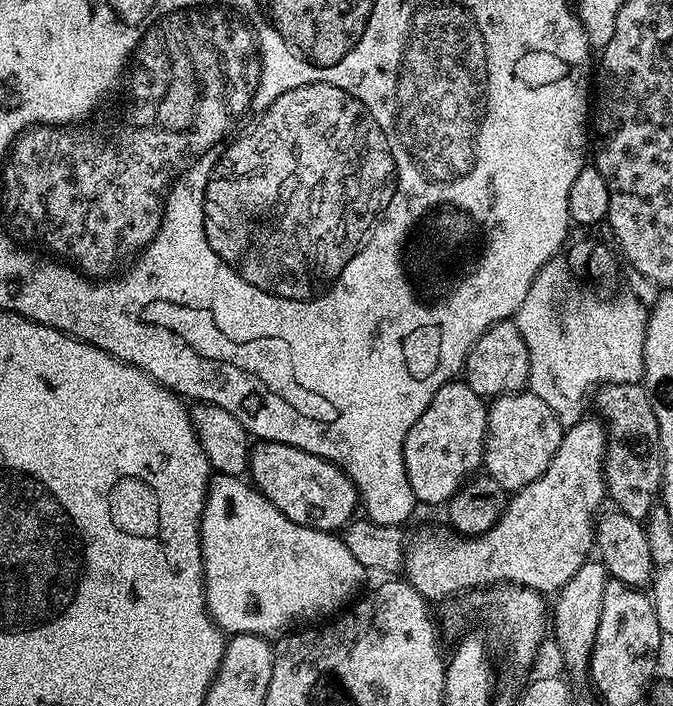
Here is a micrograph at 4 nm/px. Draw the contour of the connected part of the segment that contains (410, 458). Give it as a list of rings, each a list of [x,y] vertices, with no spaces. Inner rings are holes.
[[[463,379],[448,381],[430,398],[430,406],[422,410],[422,418],[410,426],[410,434],[404,439],[404,469],[410,482],[410,490],[414,490],[417,501],[424,504],[447,505],[453,494],[464,485],[484,463],[484,439],[488,437],[488,404],[485,397],[474,394]]]

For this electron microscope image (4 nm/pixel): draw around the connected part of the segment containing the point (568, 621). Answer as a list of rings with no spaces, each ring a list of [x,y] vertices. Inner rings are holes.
[[[589,558],[582,566],[578,566],[574,578],[566,582],[559,592],[555,593],[556,606],[551,607],[550,628],[556,631],[554,641],[561,650],[563,667],[587,669],[592,657],[594,638],[598,634],[598,618],[602,618],[602,594],[606,594],[609,582],[608,570],[604,561],[599,558]]]

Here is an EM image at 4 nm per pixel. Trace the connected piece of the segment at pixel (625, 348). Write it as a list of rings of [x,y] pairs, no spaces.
[[[560,258],[550,260],[546,267],[537,274],[534,282],[530,286],[530,294],[526,294],[526,302],[522,302],[522,306],[518,306],[515,314],[515,322],[518,330],[522,330],[522,339],[526,341],[526,350],[530,354],[530,374],[528,375],[528,388],[538,398],[542,398],[542,402],[546,402],[546,406],[550,406],[550,410],[554,410],[554,414],[560,419],[560,425],[563,428],[574,426],[585,415],[584,399],[591,397],[597,391],[598,386],[605,384],[639,384],[644,379],[644,347],[646,346],[646,326],[648,325],[649,309],[640,305],[640,300],[630,293],[624,292],[621,296],[612,296],[609,300],[603,300],[600,296],[595,296],[592,292],[583,292],[582,289],[576,288],[572,292],[572,276],[568,273],[568,268],[563,264]]]

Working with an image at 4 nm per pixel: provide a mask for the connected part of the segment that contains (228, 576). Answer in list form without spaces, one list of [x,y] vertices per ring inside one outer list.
[[[216,474],[211,477],[208,497],[200,519],[200,557],[204,563],[204,600],[208,603],[208,612],[212,616],[212,620],[225,634],[254,634],[265,638],[279,638],[297,626],[312,626],[317,622],[327,621],[329,618],[335,617],[361,591],[361,589],[359,590],[360,583],[366,576],[366,570],[360,565],[358,558],[354,558],[354,554],[350,554],[350,550],[339,535],[307,528],[298,522],[290,522],[290,518],[286,518],[286,514],[282,514],[282,510],[278,510],[278,506],[274,506],[274,502],[270,502],[247,479],[239,476]]]

